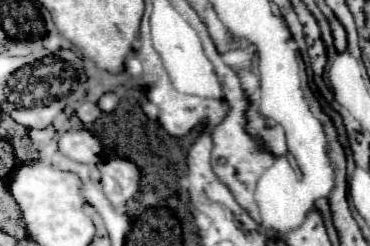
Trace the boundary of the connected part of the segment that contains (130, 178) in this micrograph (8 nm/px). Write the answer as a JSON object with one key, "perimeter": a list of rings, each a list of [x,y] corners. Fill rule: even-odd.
{"perimeter":[[[112,158],[106,164],[100,164],[100,174],[102,174],[100,182],[104,186],[104,194],[114,208],[120,208],[138,190],[140,172],[128,160]]]}

